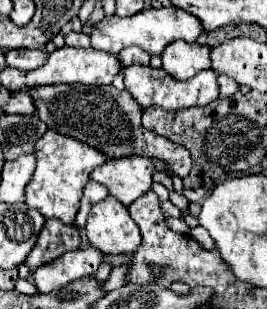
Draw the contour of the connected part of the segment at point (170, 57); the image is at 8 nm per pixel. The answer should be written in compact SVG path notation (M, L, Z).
M175 41L165 47L161 59L163 59L163 69L179 81L187 81L195 77L199 71L211 67L209 47L199 43Z

